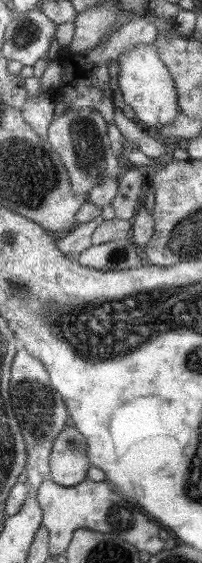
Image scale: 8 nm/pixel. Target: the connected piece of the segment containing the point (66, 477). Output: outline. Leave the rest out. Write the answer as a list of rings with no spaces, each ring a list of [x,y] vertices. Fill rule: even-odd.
[[[69,425],[55,442],[50,456],[51,479],[65,487],[82,483],[92,466],[88,460],[88,440],[75,425]]]

